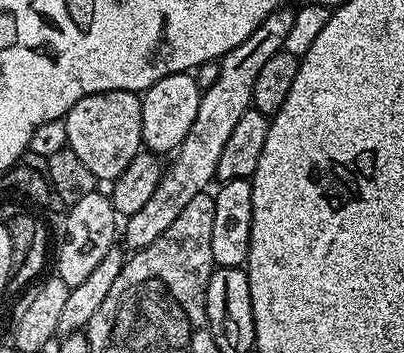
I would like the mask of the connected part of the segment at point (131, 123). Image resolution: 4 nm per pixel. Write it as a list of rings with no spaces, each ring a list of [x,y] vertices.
[[[105,91],[84,97],[72,105],[72,109],[65,117],[66,125],[66,145],[67,148],[76,153],[84,165],[95,175],[98,181],[113,181],[132,165],[132,161],[143,150],[142,142],[142,101],[135,92],[132,91]]]

